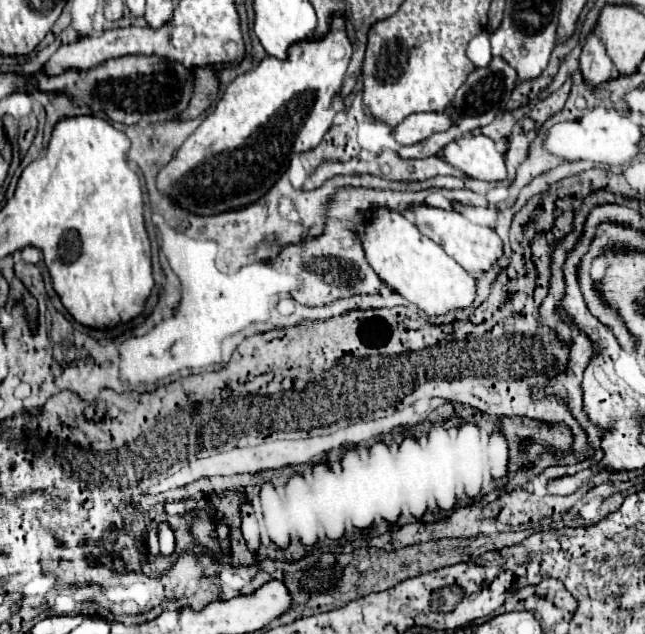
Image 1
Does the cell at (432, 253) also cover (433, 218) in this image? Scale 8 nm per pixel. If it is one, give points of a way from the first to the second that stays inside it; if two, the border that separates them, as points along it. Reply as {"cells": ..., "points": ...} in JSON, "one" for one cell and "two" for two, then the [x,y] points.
{"cells":"two","points":[[412,211],[413,216],[415,216],[415,224],[420,233],[425,234],[433,242],[439,244],[467,272]]}

